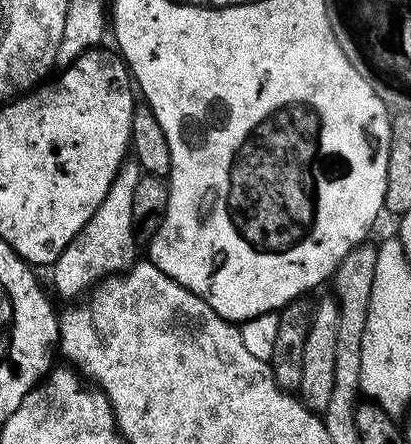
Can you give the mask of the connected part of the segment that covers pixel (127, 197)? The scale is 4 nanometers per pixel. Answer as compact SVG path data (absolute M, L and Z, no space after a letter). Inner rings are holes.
M134 157L123 160L117 177L113 177L113 185L109 185L109 193L105 193L105 201L97 205L97 213L89 217L81 233L77 233L77 237L69 241L61 257L57 257L57 261L50 268L56 296L59 294L63 299L71 299L67 301L78 300L104 279L118 275L131 266L137 250L133 233L133 192L140 174L139 162Z

